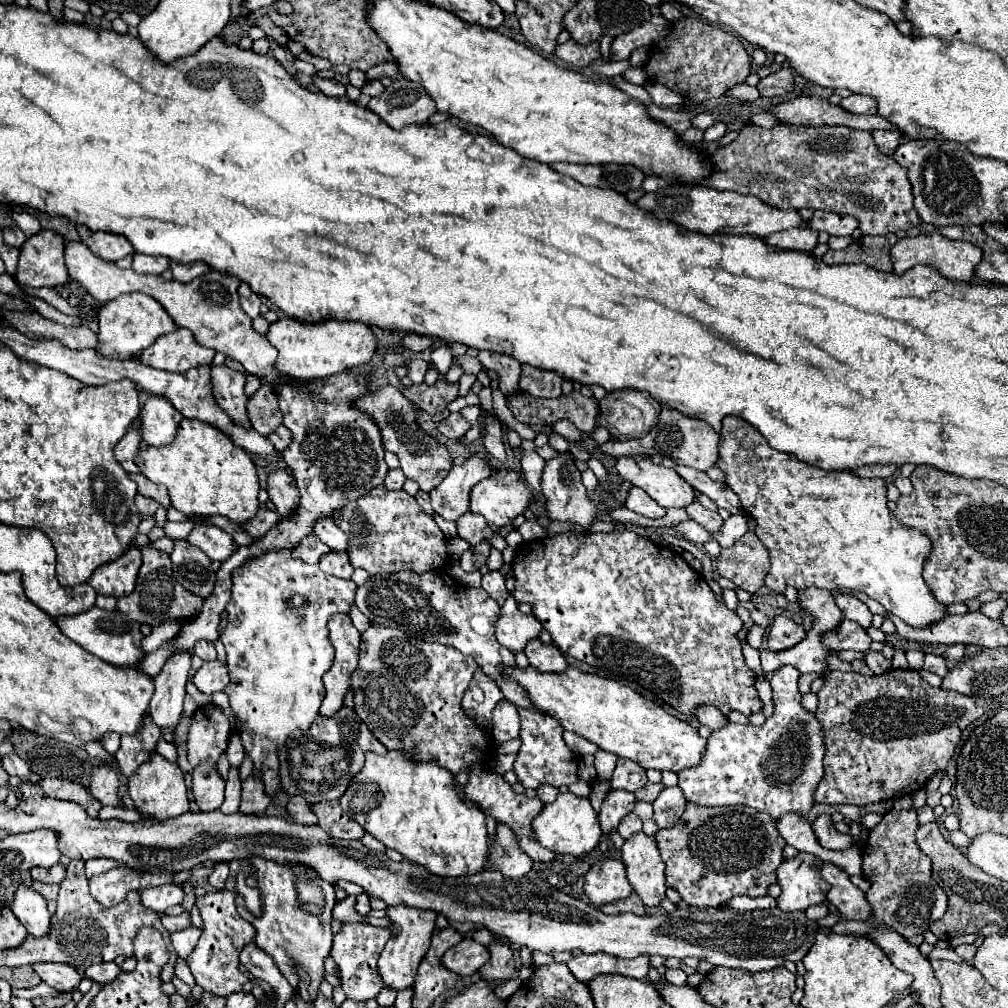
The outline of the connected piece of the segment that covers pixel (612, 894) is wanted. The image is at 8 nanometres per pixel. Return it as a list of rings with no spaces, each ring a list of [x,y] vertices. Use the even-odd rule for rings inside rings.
[[[603,860],[595,864],[585,876],[585,894],[597,906],[625,900],[633,894],[621,860]]]

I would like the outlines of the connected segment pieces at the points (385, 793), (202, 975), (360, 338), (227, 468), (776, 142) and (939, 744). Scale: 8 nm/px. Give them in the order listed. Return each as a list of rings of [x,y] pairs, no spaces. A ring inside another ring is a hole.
[[[367,752],[363,770],[351,780],[349,788],[341,796],[341,808],[387,848],[397,850],[403,858],[421,864],[435,876],[469,876],[481,872],[489,864],[489,840],[483,812],[463,796],[453,774],[435,762],[417,764],[401,752],[387,752],[387,756]]]
[[[213,890],[205,896],[197,898],[197,908],[203,918],[203,934],[199,938],[199,944],[195,950],[185,958],[191,974],[195,976],[195,982],[215,994],[215,996],[229,996],[233,992],[239,992],[241,986],[247,982],[247,976],[237,970],[239,966],[239,952],[247,942],[253,942],[255,928],[247,924],[239,914],[235,906],[235,896],[229,890]]]
[[[281,318],[269,326],[267,340],[279,350],[275,370],[293,380],[327,378],[341,370],[363,366],[371,360],[377,348],[371,328],[367,324],[351,320],[325,320],[319,324],[305,324],[293,318]]]
[[[183,418],[175,442],[163,448],[149,446],[141,450],[135,462],[151,482],[167,486],[171,506],[183,514],[221,514],[237,524],[245,524],[259,510],[259,482],[253,460],[219,428],[203,420]]]
[[[777,124],[773,128],[745,126],[739,136],[727,144],[719,146],[711,154],[715,172],[703,180],[703,186],[715,190],[733,190],[739,194],[751,194],[775,208],[811,208],[837,214],[849,214],[859,220],[859,230],[863,234],[891,234],[899,230],[911,230],[921,226],[923,220],[913,206],[913,192],[907,180],[907,168],[899,166],[893,156],[879,152],[871,132],[855,130],[847,126],[793,126]]]
[[[831,670],[825,676],[823,688],[817,692],[819,706],[815,714],[825,730],[825,776],[815,790],[815,800],[823,804],[855,804],[867,806],[873,802],[915,794],[931,774],[943,770],[951,760],[955,746],[965,726],[995,708],[993,698],[963,696],[951,690],[929,686],[917,670],[887,670],[879,676],[863,676],[857,672]]]

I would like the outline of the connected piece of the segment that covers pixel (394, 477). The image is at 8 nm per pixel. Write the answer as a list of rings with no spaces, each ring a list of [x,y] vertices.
[[[397,468],[397,470],[389,470],[389,474],[387,474],[387,478],[385,478],[385,486],[389,488],[389,490],[401,490],[403,488],[403,484],[405,484],[405,476],[403,476],[403,472]]]

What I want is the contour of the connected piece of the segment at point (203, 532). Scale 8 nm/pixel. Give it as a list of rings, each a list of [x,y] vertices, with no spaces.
[[[197,524],[185,540],[191,546],[201,548],[211,560],[217,560],[217,562],[225,562],[235,550],[235,542],[227,532],[207,524]]]

